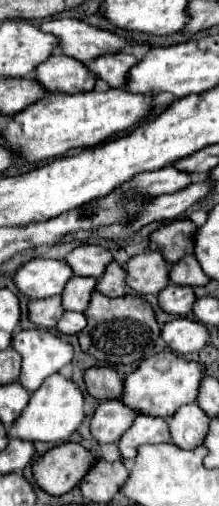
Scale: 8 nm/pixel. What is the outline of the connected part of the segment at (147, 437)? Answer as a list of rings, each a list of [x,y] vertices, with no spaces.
[[[140,414],[130,426],[130,430],[120,438],[118,448],[124,458],[136,458],[138,446],[160,444],[160,442],[170,442],[168,422],[162,418]]]

